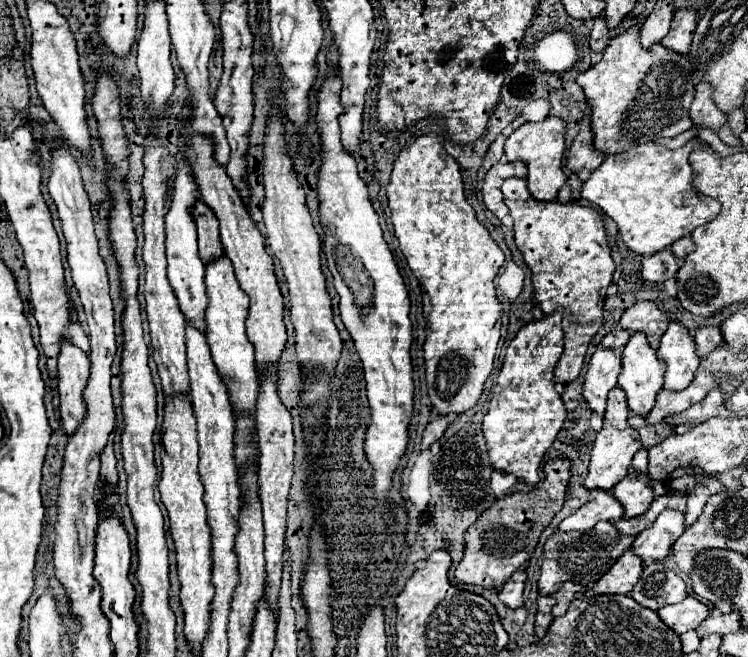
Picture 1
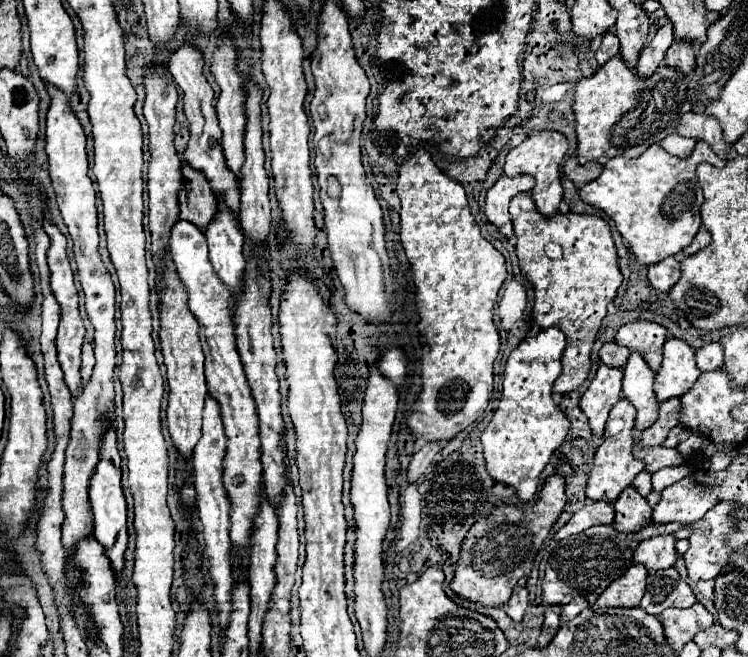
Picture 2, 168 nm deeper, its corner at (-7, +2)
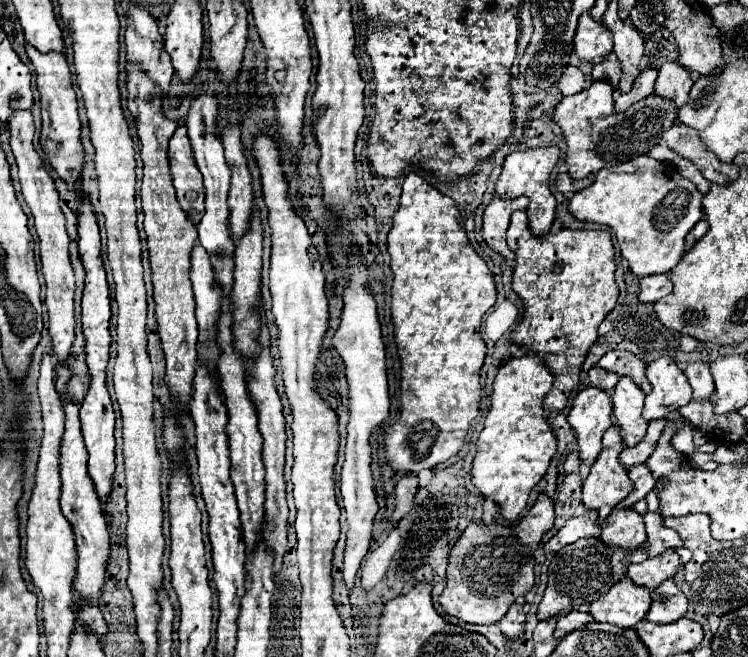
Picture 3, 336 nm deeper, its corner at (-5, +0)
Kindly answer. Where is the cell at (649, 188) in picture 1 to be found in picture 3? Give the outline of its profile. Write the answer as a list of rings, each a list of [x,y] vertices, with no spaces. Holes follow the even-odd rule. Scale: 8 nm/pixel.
[[[638,156],[614,168],[602,168],[592,186],[576,192],[568,212],[580,222],[606,224],[618,238],[620,254],[638,278],[670,272],[684,254],[684,236],[702,218],[702,194],[672,166]]]

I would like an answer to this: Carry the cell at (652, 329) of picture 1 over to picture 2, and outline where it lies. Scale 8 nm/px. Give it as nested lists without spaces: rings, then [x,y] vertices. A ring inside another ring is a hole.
[[[632,320],[620,326],[616,342],[632,350],[642,350],[642,356],[646,358],[648,366],[654,372],[658,372],[658,366],[662,362],[664,336],[666,336],[666,326],[650,320]]]

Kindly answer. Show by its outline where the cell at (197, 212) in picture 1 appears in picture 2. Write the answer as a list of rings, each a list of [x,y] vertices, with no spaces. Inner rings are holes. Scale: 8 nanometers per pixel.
[[[186,162],[182,170],[184,170],[186,182],[180,194],[180,206],[182,206],[180,218],[196,224],[204,232],[206,226],[212,222],[214,214],[218,212],[218,200],[212,194],[204,174],[192,170]]]

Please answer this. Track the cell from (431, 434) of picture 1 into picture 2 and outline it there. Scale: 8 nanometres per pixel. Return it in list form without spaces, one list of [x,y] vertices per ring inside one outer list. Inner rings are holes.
[[[424,442],[424,446],[412,456],[412,462],[410,462],[410,466],[408,466],[408,480],[410,482],[414,482],[414,480],[418,480],[418,476],[428,468],[428,464],[434,460],[434,456],[440,452],[440,442],[436,444],[428,444],[428,442]]]

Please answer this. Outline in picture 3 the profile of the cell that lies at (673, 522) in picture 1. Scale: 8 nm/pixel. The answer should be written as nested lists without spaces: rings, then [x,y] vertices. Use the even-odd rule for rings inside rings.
[[[666,550],[656,558],[648,558],[642,564],[628,566],[628,578],[648,590],[656,590],[664,580],[674,578],[680,566],[680,556],[674,550]]]

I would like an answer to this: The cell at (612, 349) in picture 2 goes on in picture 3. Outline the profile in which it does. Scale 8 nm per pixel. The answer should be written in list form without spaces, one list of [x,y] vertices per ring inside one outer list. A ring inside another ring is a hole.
[[[594,366],[590,372],[588,372],[588,384],[590,386],[596,386],[596,388],[604,388],[604,392],[612,390],[618,382],[618,376],[612,376],[612,372],[608,370],[602,370],[598,366]]]

